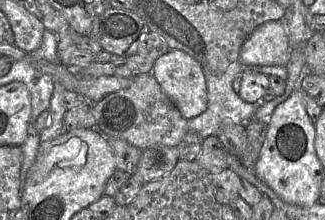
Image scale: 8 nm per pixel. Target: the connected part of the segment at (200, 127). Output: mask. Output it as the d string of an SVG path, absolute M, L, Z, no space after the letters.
M236 61L229 65L227 70L220 76L211 74L203 69L207 87L207 109L201 115L187 120L188 130L195 131L202 139L209 136L217 136L219 130L226 125L247 125L259 108L259 103L247 103L243 101L233 90L232 83L236 76L242 76L245 72L258 72L267 76L277 76L286 81L287 70L285 66L253 66L245 65Z

